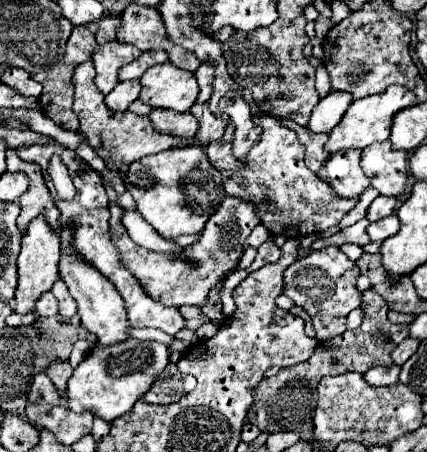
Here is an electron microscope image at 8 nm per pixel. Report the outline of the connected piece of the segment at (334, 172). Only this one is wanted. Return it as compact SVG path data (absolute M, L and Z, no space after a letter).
M361 150L335 152L325 160L317 176L329 182L339 196L347 196L347 198L361 196L369 186L369 180L361 170L359 160L361 160Z

